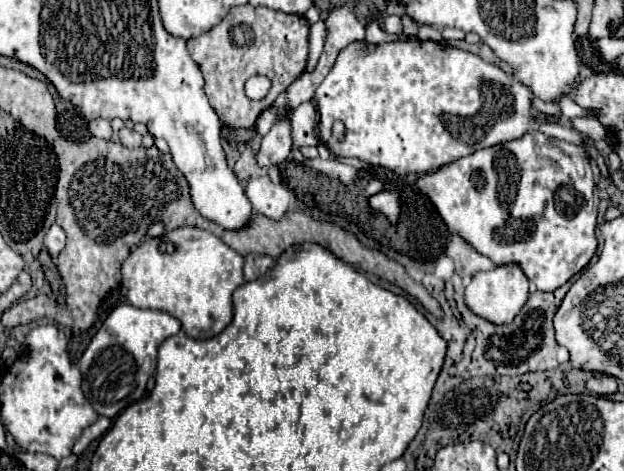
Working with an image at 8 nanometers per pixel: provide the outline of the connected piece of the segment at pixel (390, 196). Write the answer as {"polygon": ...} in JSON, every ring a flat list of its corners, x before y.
{"polygon":[[381,191,369,199,371,209,381,211,391,223,399,219,399,193,397,191]]}

